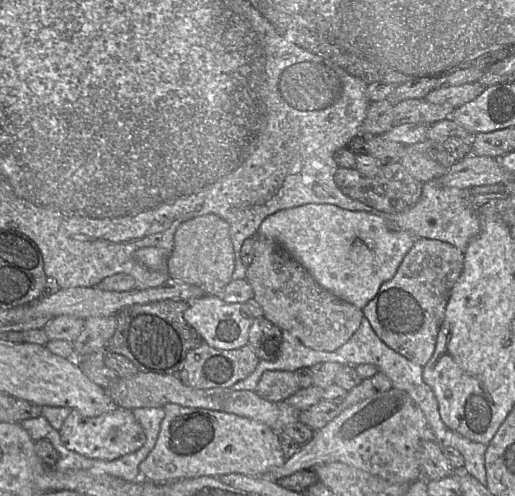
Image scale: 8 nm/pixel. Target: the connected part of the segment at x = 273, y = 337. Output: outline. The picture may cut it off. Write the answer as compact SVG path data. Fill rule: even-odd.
M265 317L254 318L248 333L248 346L260 360L276 360L281 353L281 329Z

